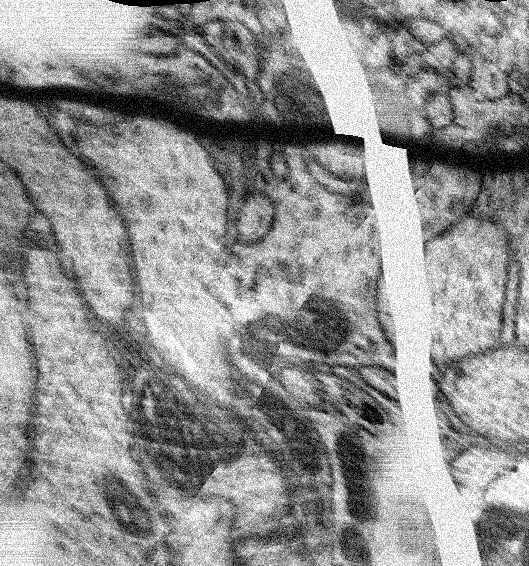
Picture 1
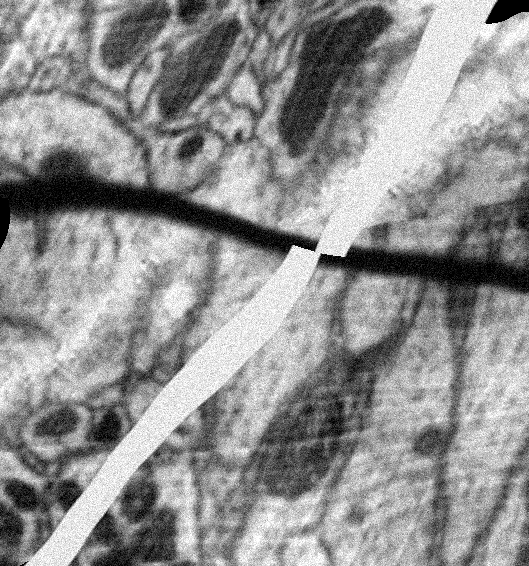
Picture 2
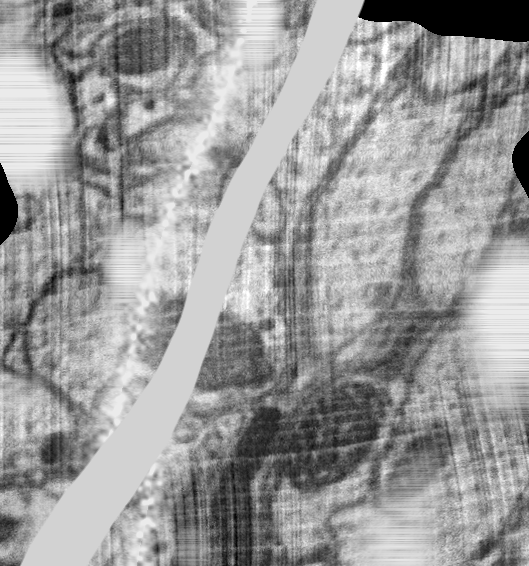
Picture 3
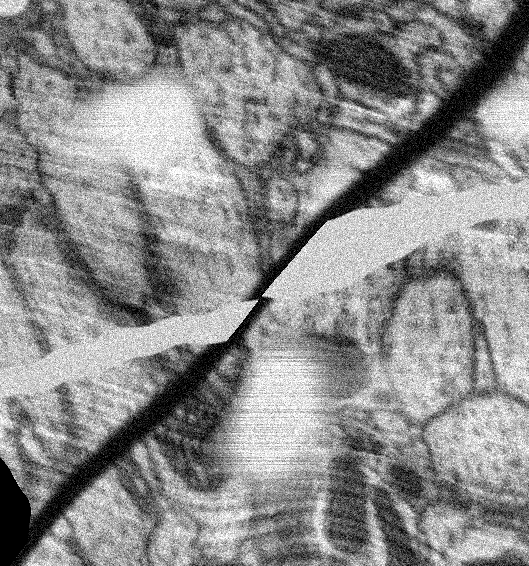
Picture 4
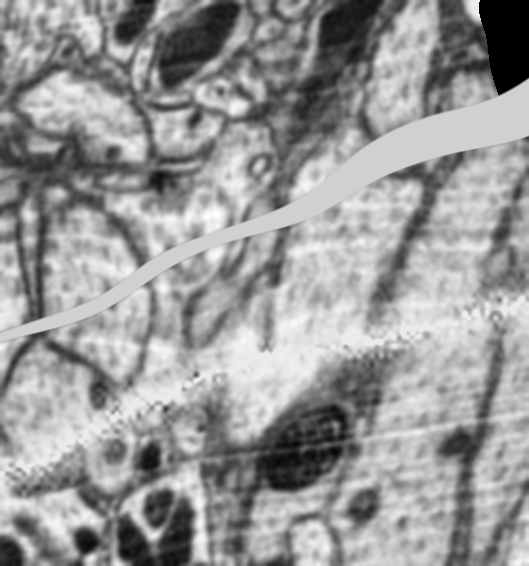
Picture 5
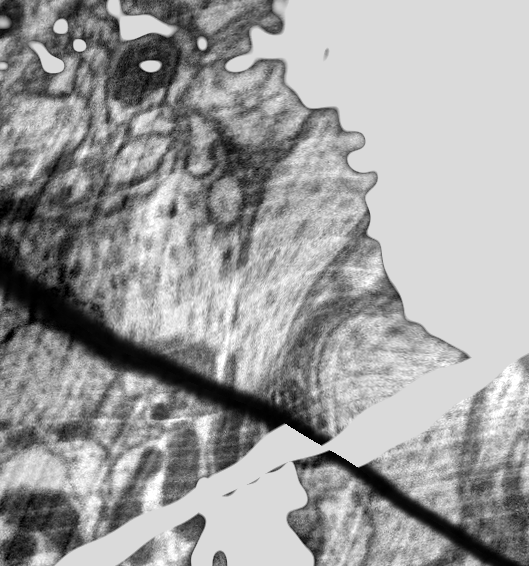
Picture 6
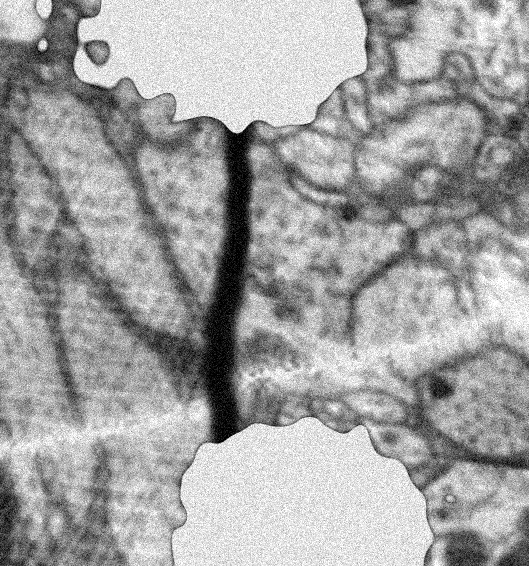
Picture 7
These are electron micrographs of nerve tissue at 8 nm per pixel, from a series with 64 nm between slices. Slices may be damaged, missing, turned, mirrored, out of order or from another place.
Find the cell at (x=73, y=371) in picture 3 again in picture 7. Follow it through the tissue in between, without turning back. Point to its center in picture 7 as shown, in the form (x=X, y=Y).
(x=408, y=313)

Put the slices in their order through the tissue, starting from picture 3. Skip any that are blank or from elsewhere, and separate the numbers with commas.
3, 4, 6, 1, 7, 5, 2

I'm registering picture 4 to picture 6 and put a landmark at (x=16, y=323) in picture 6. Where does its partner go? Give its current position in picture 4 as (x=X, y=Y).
(x=513, y=384)

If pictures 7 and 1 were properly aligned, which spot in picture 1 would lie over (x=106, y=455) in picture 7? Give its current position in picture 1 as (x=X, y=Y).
(x=37, y=464)

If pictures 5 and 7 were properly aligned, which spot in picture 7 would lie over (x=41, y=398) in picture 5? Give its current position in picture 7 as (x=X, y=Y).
(x=509, y=394)

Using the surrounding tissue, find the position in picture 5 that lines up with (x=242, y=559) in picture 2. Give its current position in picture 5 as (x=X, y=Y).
(x=248, y=551)

